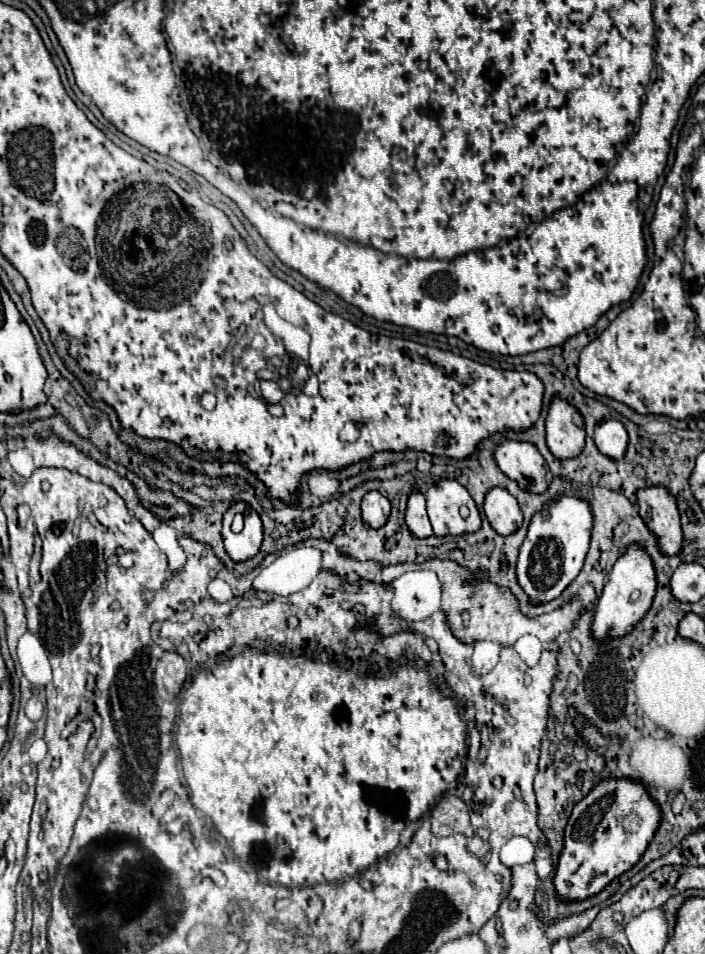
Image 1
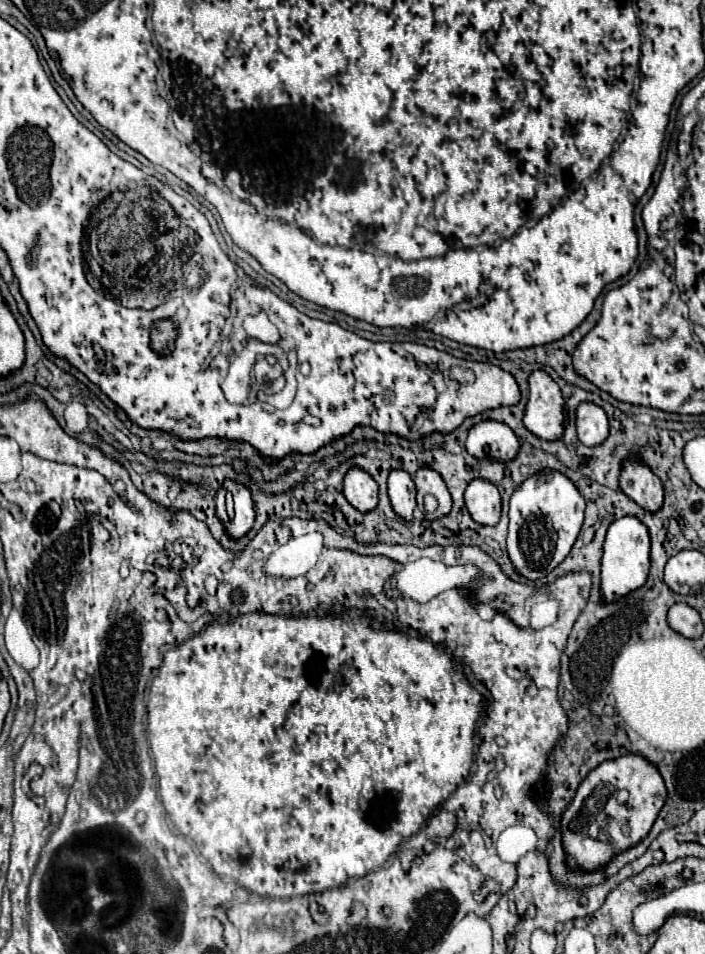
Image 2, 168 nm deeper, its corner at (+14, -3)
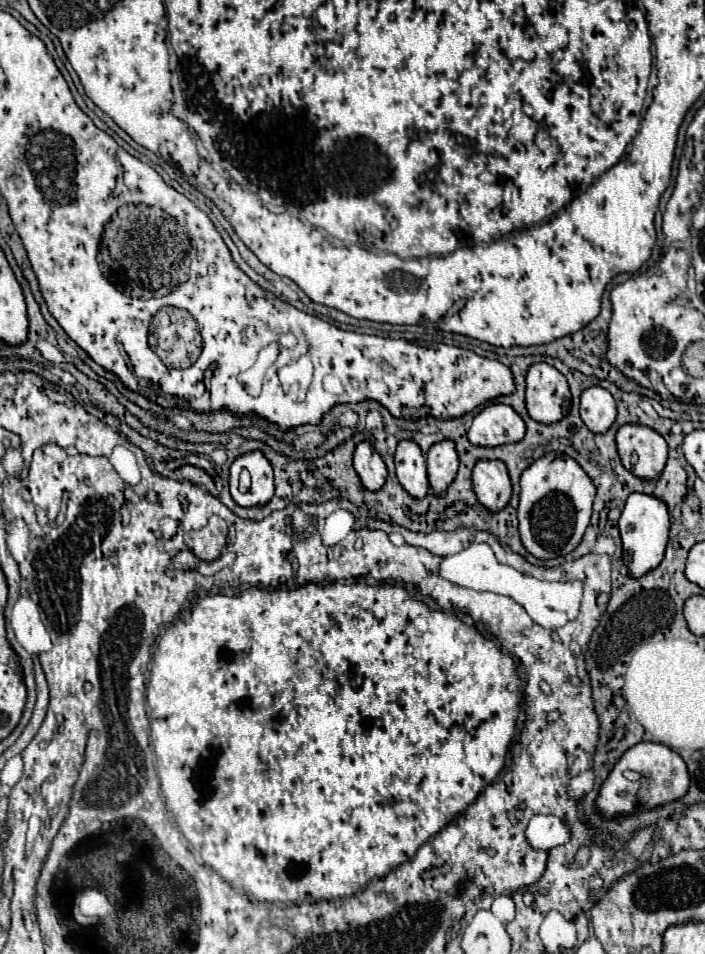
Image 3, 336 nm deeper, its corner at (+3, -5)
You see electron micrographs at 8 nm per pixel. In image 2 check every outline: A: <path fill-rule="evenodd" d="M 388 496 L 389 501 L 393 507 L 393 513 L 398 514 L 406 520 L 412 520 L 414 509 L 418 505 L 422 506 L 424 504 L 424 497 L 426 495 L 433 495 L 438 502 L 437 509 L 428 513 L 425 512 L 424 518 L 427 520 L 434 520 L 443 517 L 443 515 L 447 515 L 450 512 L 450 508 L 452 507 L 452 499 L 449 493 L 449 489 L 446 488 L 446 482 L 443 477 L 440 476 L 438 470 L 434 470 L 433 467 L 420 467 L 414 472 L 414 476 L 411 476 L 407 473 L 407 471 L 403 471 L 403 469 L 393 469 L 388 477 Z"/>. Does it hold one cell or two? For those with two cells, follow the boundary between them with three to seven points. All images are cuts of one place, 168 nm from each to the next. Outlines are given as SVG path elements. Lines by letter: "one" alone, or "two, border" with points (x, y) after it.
A: two, border (413, 476), (412, 480), (415, 485), (416, 502), (418, 504)

